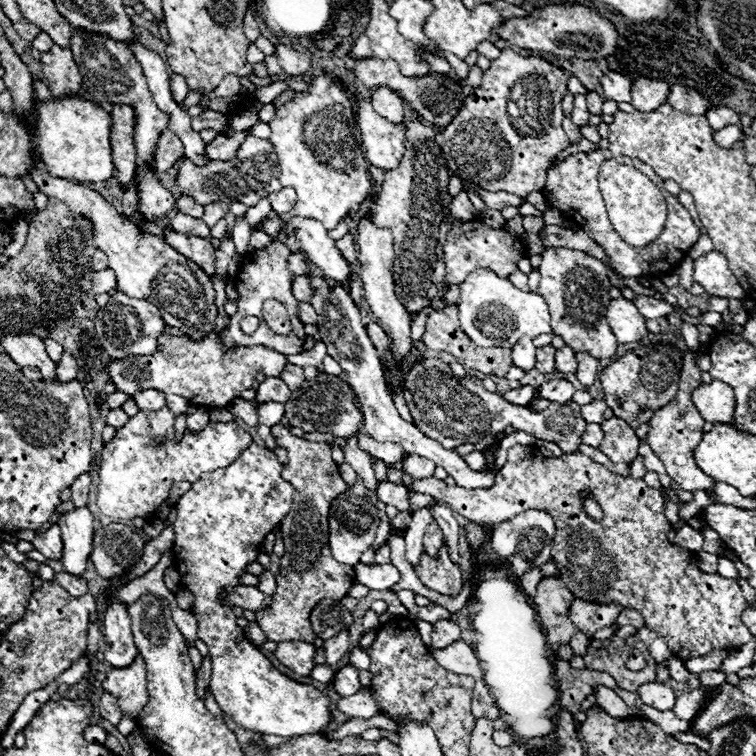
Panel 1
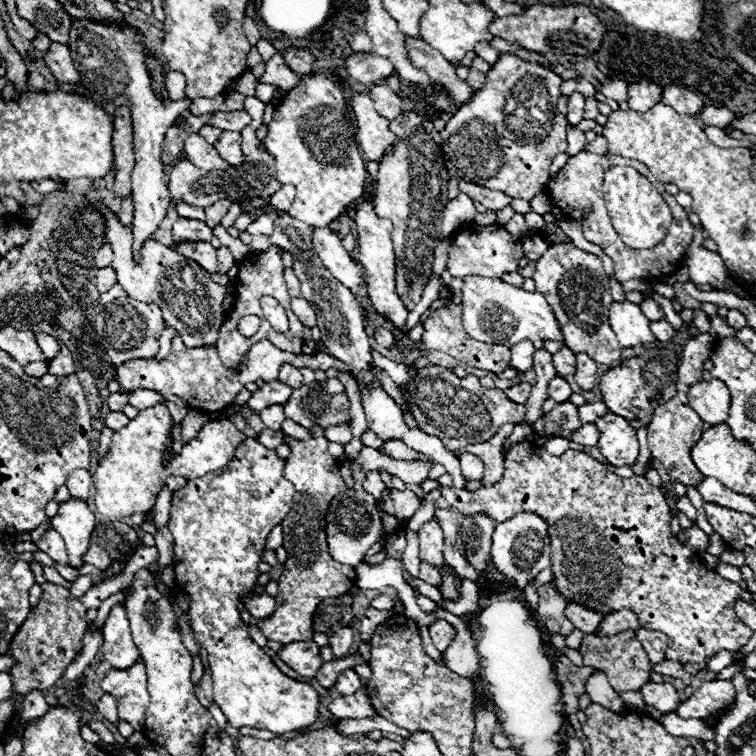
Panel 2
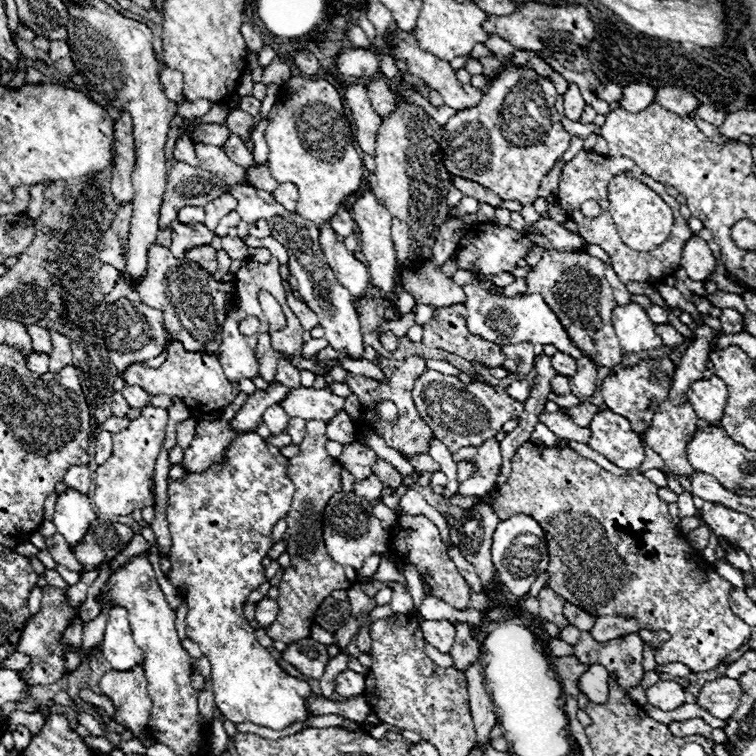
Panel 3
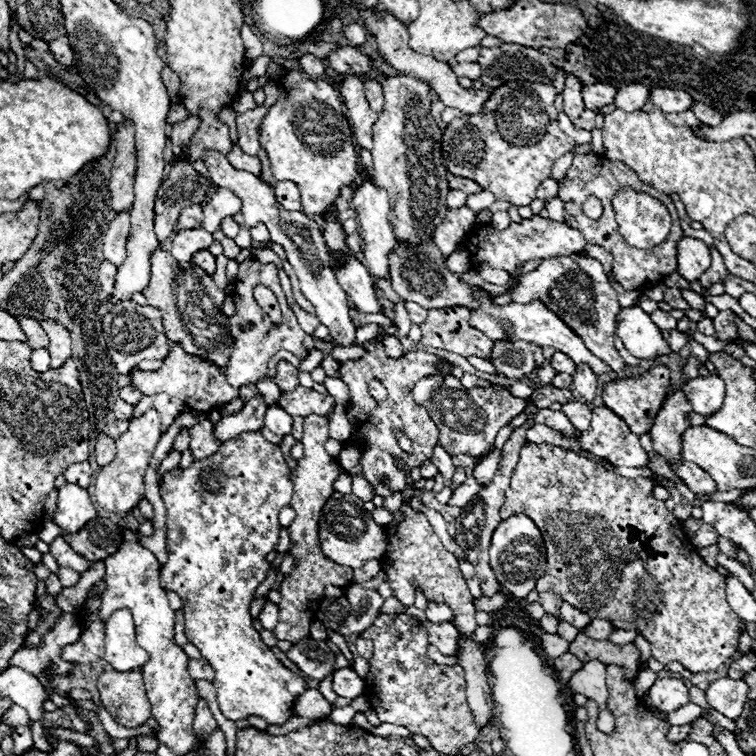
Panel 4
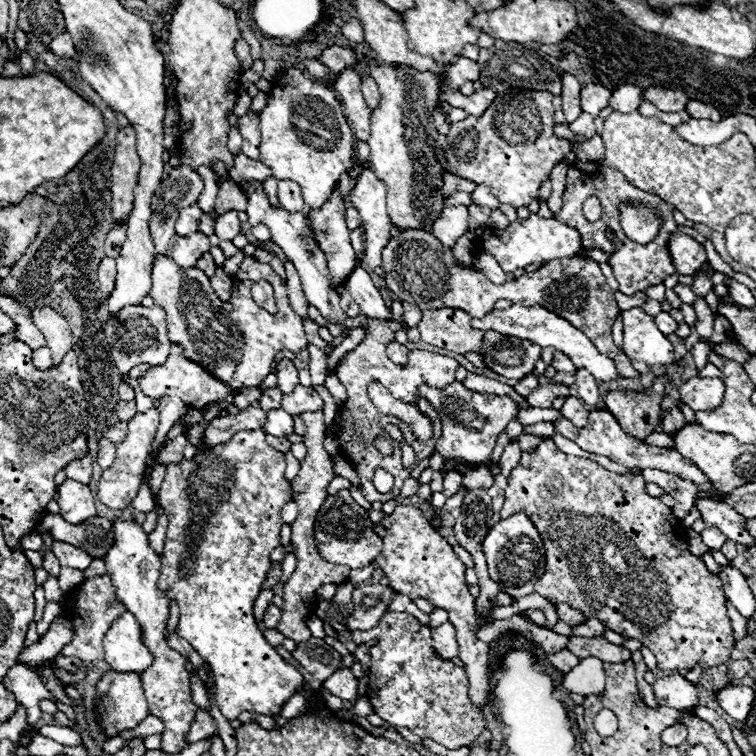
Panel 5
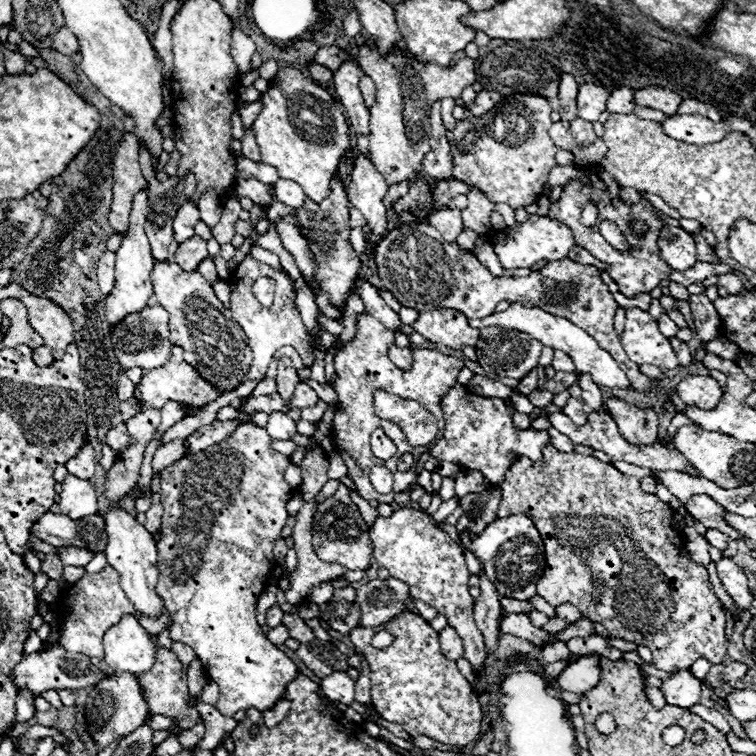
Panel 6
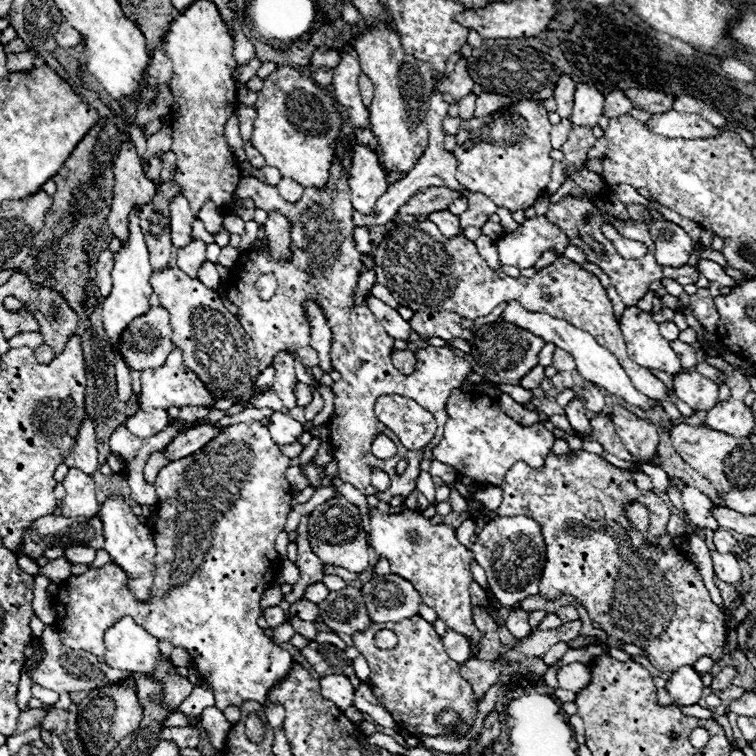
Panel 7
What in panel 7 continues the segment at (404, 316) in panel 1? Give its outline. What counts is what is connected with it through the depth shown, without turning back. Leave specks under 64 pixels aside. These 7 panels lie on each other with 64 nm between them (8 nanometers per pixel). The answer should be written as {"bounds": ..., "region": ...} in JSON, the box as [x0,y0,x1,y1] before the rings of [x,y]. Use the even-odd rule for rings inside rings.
{"bounds":[348,142,388,214],"region":[[[354,142],[352,146],[352,170],[348,172],[348,186],[352,190],[352,204],[354,210],[362,214],[372,214],[376,200],[386,192],[388,184],[384,180],[384,172],[378,162],[378,154],[360,144]]]}

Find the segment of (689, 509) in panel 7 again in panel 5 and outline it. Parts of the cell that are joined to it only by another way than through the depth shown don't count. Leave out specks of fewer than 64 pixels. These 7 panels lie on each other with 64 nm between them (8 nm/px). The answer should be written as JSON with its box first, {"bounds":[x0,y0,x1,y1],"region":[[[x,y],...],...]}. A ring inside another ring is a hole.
{"bounds":[694,498,754,546],"region":[[[698,498],[694,502],[694,506],[698,508],[700,518],[704,520],[704,524],[724,532],[724,536],[728,540],[744,544],[744,546],[754,542],[754,538],[744,528],[744,520],[746,518],[740,516],[734,508],[730,508],[730,506],[722,504],[722,502],[716,502],[712,498]]]}

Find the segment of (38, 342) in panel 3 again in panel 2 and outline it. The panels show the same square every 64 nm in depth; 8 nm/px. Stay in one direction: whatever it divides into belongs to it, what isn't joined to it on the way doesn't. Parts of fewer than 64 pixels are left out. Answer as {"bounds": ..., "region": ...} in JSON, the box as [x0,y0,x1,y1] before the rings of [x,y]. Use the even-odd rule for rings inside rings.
{"bounds":[36,332,58,360],"region":[[[38,332],[38,334],[36,334],[36,342],[38,342],[38,346],[42,348],[44,356],[48,356],[48,360],[52,360],[52,358],[58,354],[58,342],[56,342],[52,336],[48,336],[48,334],[44,334],[44,332]]]}

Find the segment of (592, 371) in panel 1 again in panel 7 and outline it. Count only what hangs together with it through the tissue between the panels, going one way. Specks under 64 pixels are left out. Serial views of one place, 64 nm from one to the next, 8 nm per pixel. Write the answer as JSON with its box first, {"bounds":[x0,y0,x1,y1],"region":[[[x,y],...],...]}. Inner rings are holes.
{"bounds":[582,382,606,414],"region":[[[586,382],[586,388],[584,388],[582,398],[584,398],[584,404],[586,404],[586,408],[588,408],[590,412],[600,414],[600,412],[606,408],[604,396],[602,396],[600,390],[598,390],[594,384],[590,384],[590,382]]]}

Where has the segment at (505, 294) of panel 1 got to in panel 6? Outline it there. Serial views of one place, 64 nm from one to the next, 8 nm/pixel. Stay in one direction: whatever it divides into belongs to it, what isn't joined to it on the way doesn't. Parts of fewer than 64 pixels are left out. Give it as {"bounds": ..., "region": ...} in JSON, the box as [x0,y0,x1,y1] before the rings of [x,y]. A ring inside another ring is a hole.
{"bounds":[469,302,630,390],"region":[[[512,302],[508,306],[508,310],[504,312],[494,312],[492,316],[486,316],[484,320],[469,320],[472,328],[484,328],[484,326],[504,326],[504,328],[516,328],[518,332],[528,332],[532,338],[540,340],[544,346],[552,346],[556,350],[568,352],[568,356],[572,356],[574,364],[576,364],[576,372],[578,374],[590,374],[592,380],[598,386],[606,386],[606,388],[622,388],[622,390],[630,390],[630,380],[626,378],[626,374],[620,370],[618,362],[610,356],[610,352],[602,350],[596,340],[592,336],[588,336],[584,330],[576,328],[570,320],[560,318],[560,316],[552,316],[540,308],[524,308],[516,302]]]}

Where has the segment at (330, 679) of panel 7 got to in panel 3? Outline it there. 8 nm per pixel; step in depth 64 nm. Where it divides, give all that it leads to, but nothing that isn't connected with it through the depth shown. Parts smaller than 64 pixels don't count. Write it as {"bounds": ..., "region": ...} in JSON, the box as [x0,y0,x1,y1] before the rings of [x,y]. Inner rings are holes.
{"bounds":[336,670,364,698],"region":[[[344,670],[336,676],[336,694],[342,698],[352,698],[364,692],[364,676],[352,670]]]}

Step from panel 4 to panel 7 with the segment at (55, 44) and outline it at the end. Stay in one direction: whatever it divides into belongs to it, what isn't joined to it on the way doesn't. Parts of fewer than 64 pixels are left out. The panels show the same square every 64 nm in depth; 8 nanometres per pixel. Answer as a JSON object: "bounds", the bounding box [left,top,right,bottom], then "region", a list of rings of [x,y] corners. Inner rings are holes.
{"bounds":[54,20,82,48],"region":[[[64,20],[64,22],[60,24],[60,30],[56,32],[54,40],[56,40],[56,44],[62,46],[62,48],[72,48],[72,46],[76,46],[76,44],[82,40],[82,36],[80,36],[80,32],[76,32],[76,30]]]}

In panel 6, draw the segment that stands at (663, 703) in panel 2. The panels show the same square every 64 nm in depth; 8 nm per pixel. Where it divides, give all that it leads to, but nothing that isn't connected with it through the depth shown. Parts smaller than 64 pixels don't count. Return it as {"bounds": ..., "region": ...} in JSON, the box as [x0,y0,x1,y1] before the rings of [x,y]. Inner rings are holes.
{"bounds":[660,670,702,708],"region":[[[678,670],[660,688],[662,688],[668,704],[680,706],[680,708],[690,708],[700,702],[702,682],[698,678],[694,678],[690,670]]]}

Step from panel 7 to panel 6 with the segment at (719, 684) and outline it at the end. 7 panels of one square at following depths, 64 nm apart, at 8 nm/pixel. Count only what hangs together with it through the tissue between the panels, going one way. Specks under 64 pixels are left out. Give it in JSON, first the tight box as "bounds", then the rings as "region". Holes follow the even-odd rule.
{"bounds":[720,662,746,682],"region":[[[730,662],[724,666],[720,678],[722,682],[730,682],[730,680],[736,680],[736,678],[742,678],[746,674],[746,666],[742,662]]]}

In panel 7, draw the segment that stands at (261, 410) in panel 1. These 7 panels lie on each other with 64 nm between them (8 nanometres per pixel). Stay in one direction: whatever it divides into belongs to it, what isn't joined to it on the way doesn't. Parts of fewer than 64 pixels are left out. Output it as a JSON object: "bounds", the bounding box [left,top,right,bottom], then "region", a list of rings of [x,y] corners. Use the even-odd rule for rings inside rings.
{"bounds":[268,412,304,446],"region":[[[274,412],[270,416],[270,424],[268,424],[270,436],[278,446],[286,446],[286,444],[294,444],[298,442],[300,434],[304,432],[302,422],[294,420],[292,416],[284,414],[284,412]]]}

